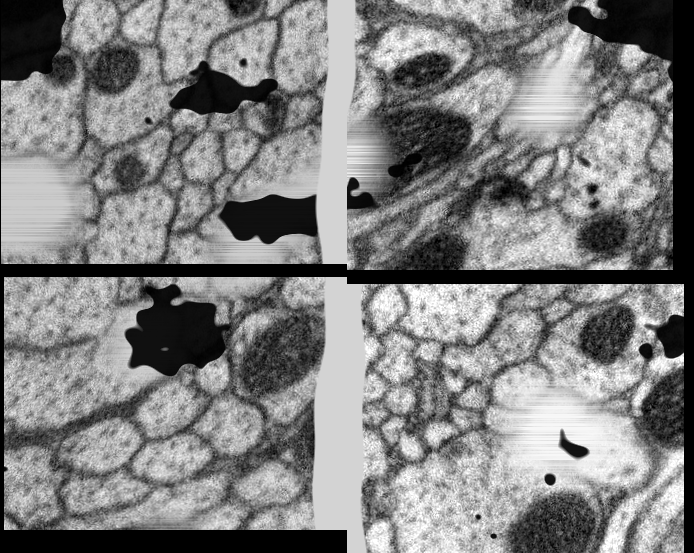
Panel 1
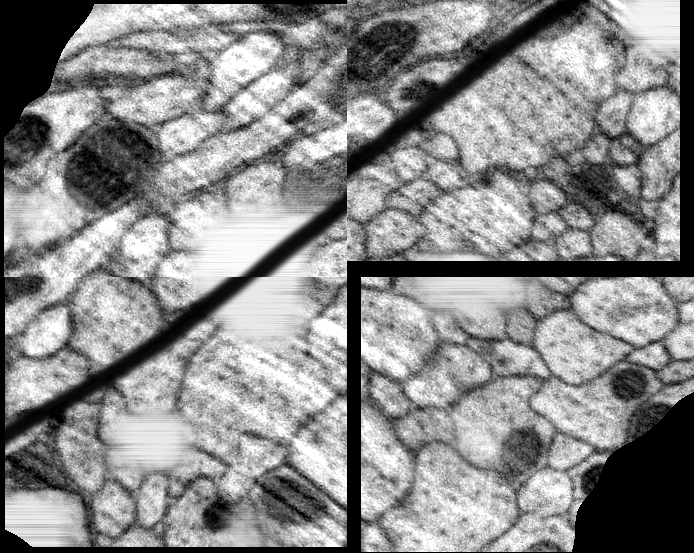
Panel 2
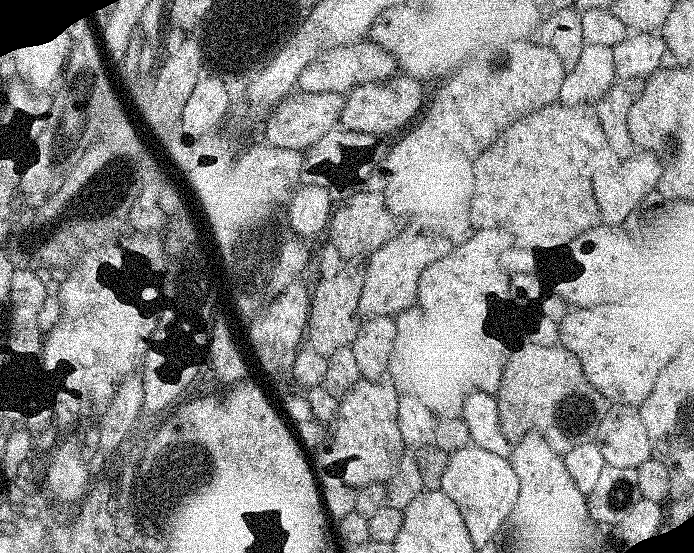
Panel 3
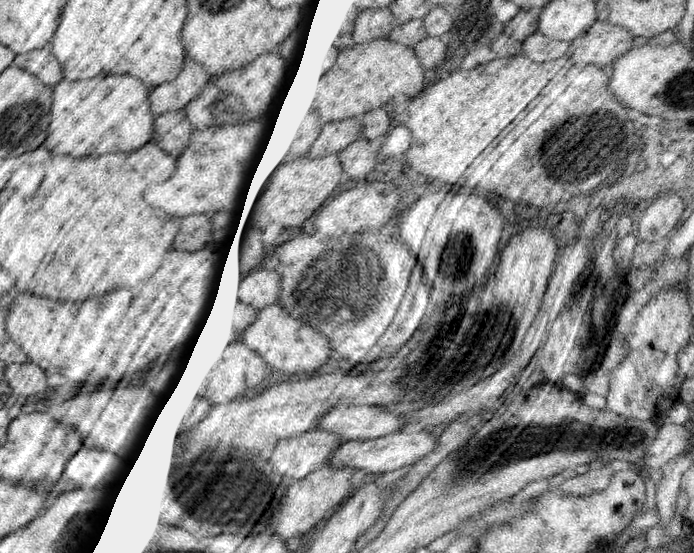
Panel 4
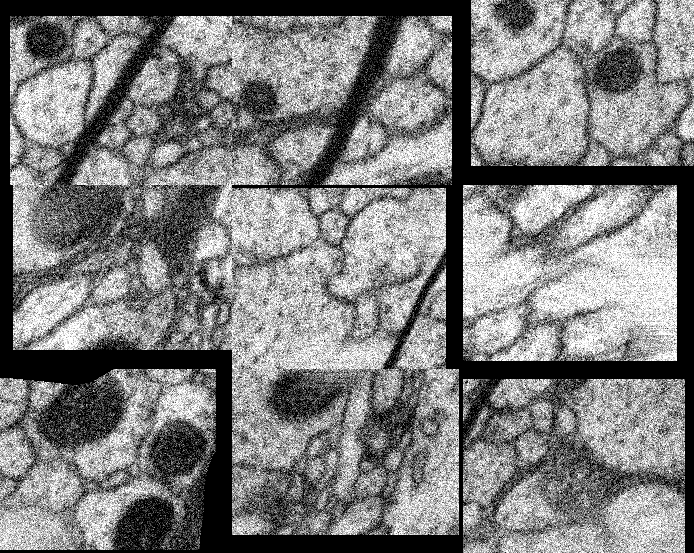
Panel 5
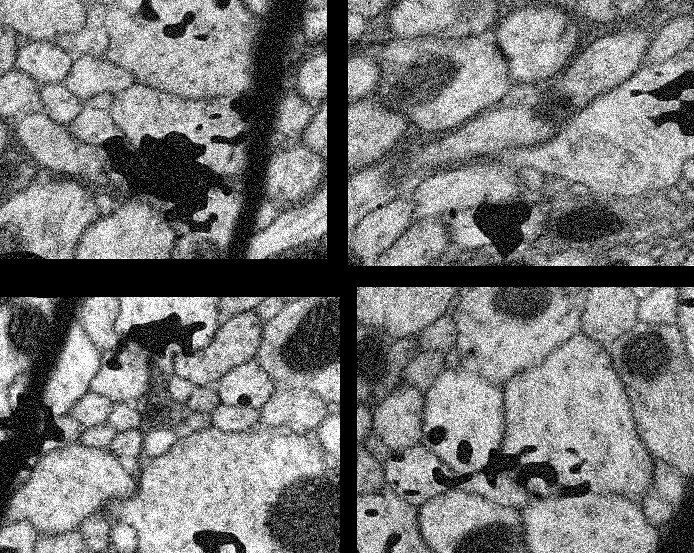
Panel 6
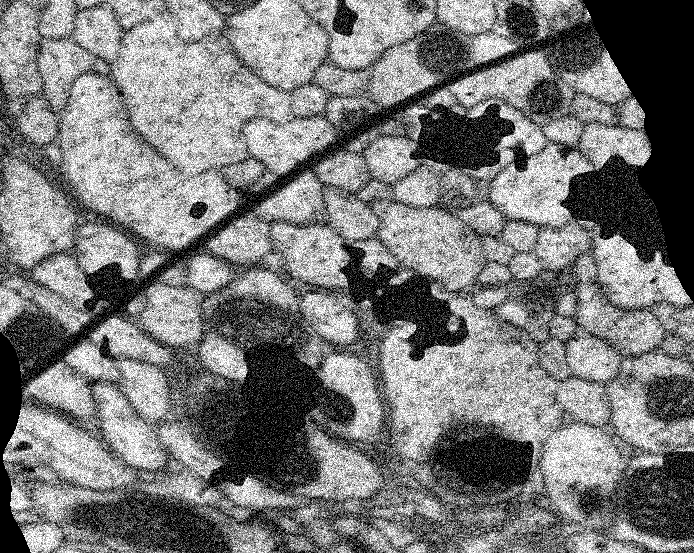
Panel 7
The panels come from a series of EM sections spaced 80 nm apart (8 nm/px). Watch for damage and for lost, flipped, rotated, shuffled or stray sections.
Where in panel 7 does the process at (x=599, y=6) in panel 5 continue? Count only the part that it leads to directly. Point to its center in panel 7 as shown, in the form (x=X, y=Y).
(x=471, y=12)

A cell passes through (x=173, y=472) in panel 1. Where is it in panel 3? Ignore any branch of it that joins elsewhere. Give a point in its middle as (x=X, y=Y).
(x=307, y=115)

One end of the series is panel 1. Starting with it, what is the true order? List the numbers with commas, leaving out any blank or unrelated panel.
1, 7, 4, 2, 3, 6, 5

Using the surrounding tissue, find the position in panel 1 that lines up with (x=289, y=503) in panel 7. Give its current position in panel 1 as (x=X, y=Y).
(x=477, y=153)

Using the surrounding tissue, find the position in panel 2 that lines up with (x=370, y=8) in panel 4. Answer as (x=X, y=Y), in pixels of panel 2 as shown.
(x=576, y=290)

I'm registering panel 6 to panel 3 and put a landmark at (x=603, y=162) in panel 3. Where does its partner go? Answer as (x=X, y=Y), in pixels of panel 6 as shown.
(x=119, y=16)

